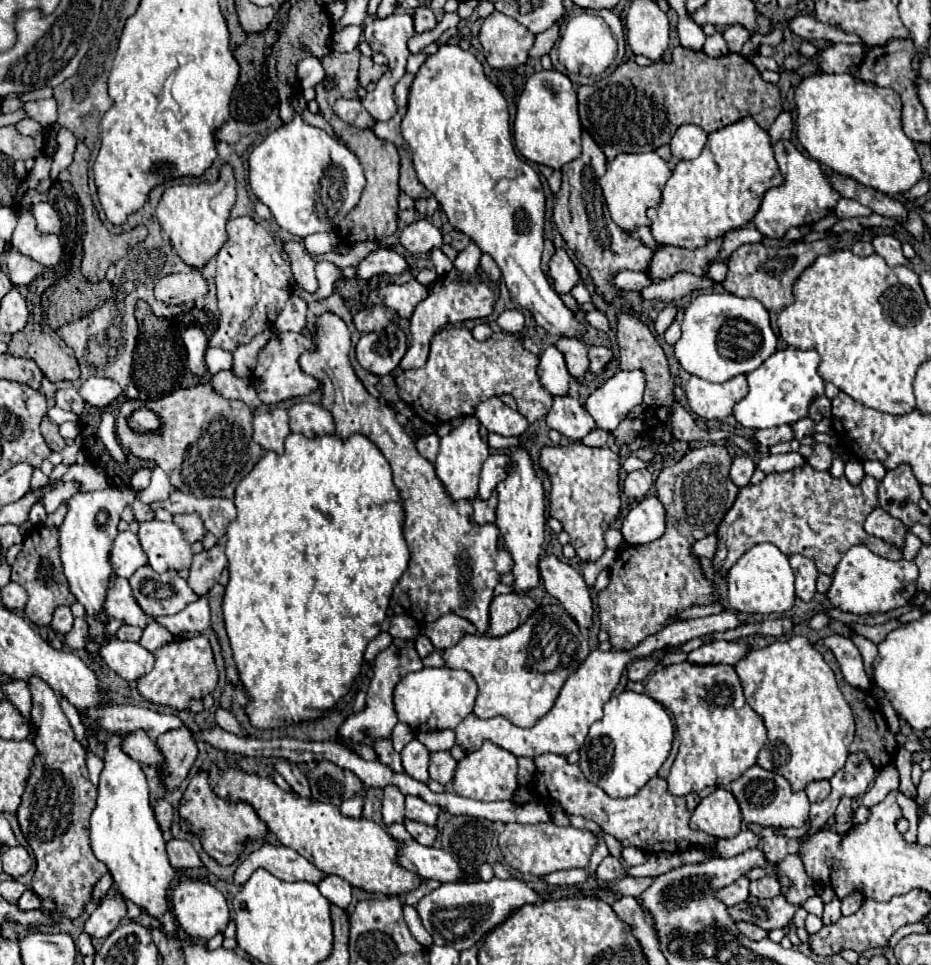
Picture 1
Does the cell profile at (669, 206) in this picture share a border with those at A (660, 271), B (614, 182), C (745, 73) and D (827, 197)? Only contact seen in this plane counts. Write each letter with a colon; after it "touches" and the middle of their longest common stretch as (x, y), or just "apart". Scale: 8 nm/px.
A: touches (692, 249)
B: touches (659, 202)
C: touches (738, 121)
D: touches (770, 187)

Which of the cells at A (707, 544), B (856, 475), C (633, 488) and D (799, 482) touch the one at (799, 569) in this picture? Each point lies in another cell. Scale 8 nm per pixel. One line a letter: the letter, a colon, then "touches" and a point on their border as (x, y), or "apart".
A: apart
B: apart
C: apart
D: touches (807, 557)

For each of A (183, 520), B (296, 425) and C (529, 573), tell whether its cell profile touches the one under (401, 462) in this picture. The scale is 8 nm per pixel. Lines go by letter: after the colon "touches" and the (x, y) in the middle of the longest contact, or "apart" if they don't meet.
A: apart
B: touches (331, 415)
C: touches (511, 556)

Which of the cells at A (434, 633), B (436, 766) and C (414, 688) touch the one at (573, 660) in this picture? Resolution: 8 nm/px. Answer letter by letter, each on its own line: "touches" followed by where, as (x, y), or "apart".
A: touches (459, 640)
B: apart
C: touches (473, 679)

